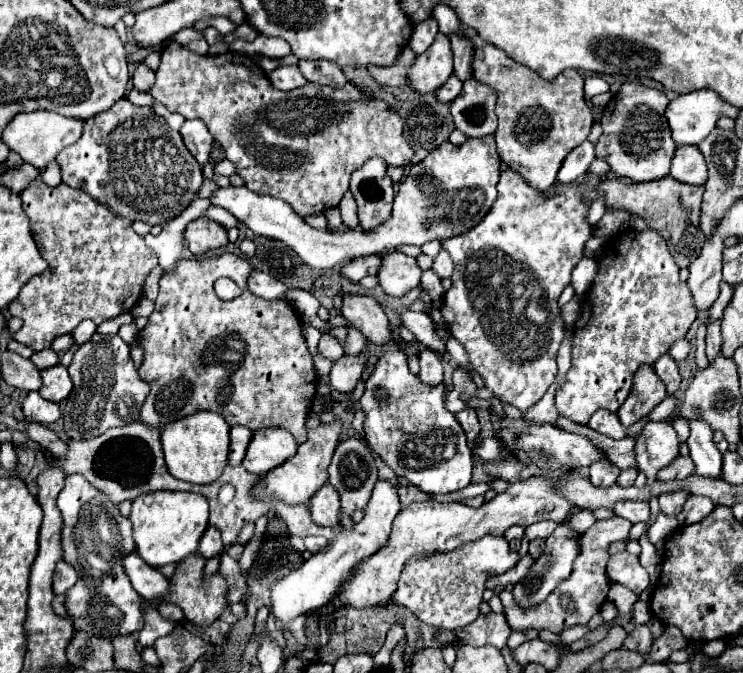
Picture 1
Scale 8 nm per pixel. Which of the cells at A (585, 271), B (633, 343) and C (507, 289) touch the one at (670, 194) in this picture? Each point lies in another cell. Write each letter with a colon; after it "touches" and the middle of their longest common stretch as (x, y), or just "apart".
A: apart
B: touches (667, 245)
C: touches (595, 186)

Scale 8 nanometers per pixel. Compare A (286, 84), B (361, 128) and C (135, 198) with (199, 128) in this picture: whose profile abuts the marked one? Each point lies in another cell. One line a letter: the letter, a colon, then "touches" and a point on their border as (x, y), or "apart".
A: apart
B: touches (205, 125)
C: touches (189, 150)

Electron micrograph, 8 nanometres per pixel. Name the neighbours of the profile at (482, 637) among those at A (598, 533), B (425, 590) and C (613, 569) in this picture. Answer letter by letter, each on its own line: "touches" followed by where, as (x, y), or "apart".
A: touches (507, 621)
B: touches (469, 623)
C: apart

